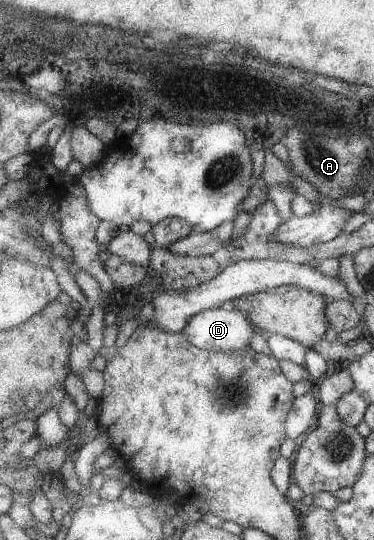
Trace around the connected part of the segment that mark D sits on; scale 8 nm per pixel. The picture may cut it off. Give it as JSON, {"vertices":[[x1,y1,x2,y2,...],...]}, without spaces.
{"vertices":[[239,309,203,310,183,329,186,344,208,351,231,352,251,348,251,338,258,329]]}

